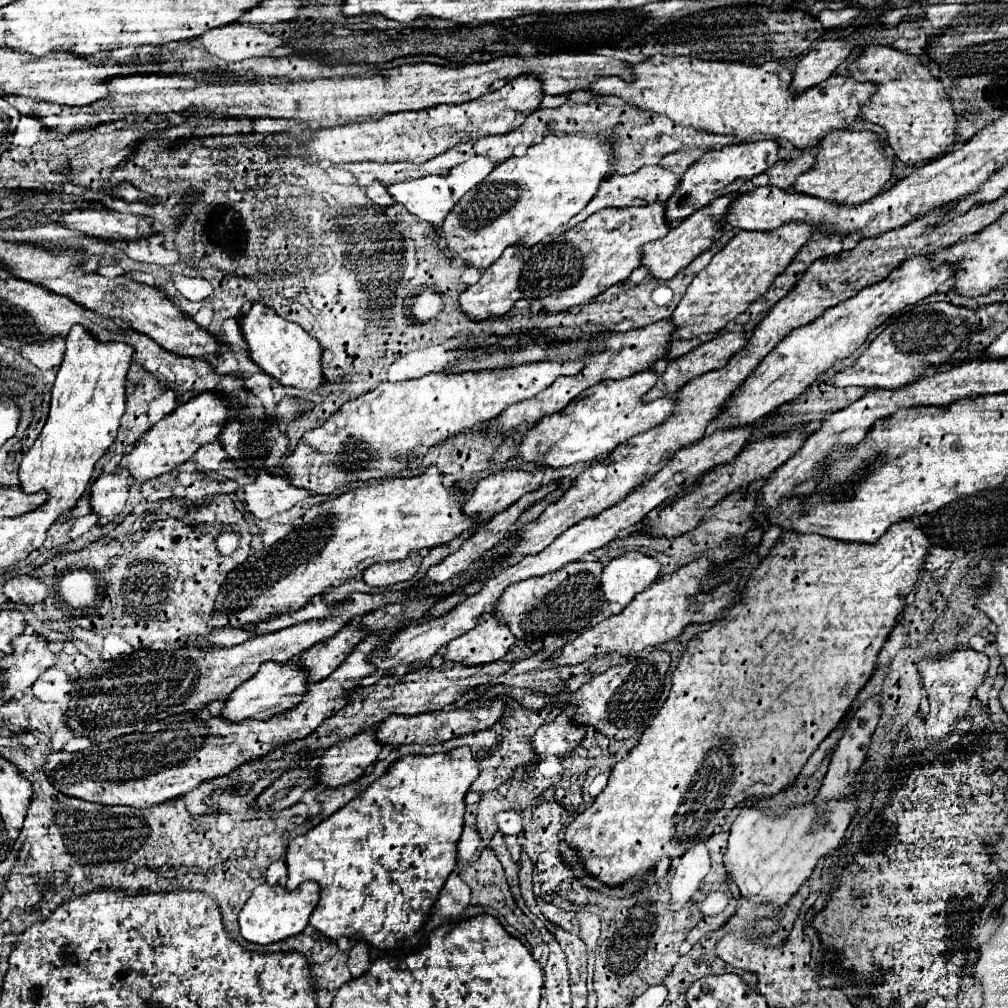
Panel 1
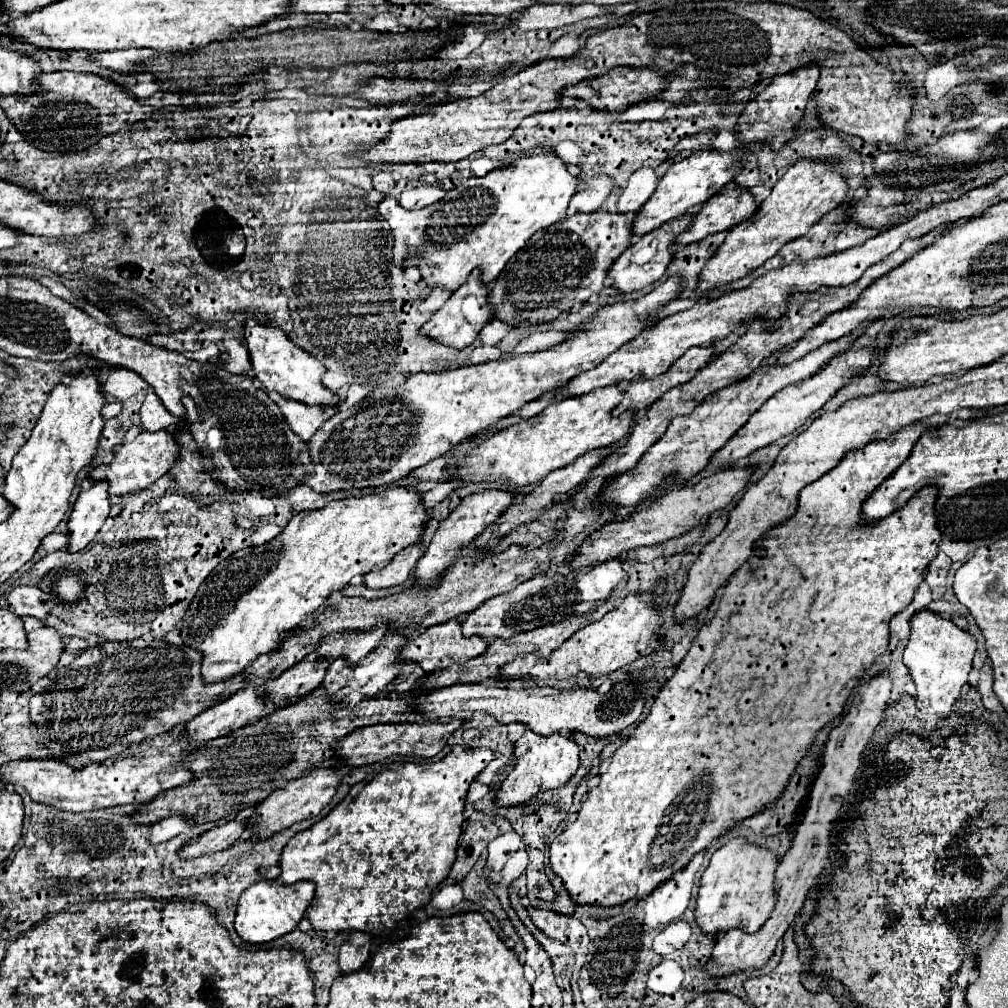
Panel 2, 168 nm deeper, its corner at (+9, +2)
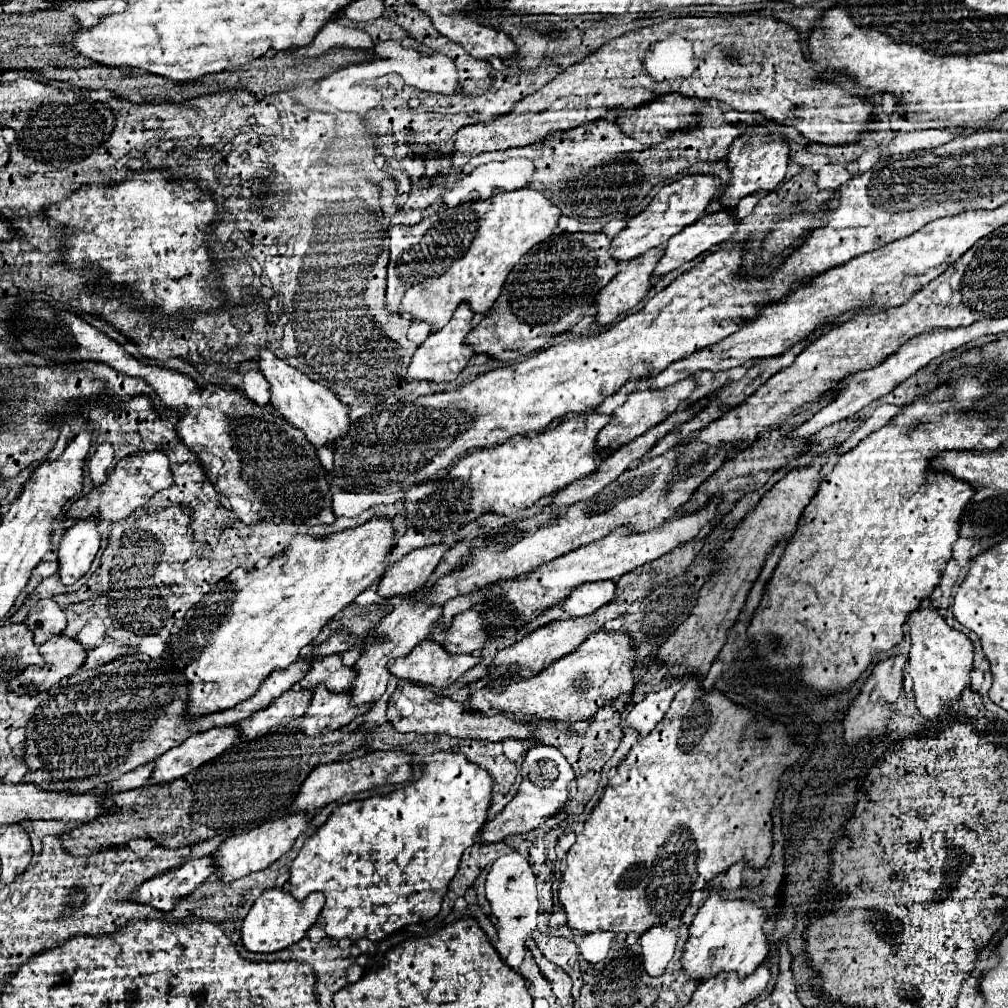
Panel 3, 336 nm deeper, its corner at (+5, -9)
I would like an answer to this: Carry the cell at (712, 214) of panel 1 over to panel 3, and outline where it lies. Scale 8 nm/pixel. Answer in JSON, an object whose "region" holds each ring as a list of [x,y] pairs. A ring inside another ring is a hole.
{"region":[[[654,247],[644,255],[628,261],[624,269],[598,293],[596,299],[596,325],[606,327],[616,321],[616,317],[628,313],[638,305],[650,291],[650,275],[660,261],[664,249]]]}

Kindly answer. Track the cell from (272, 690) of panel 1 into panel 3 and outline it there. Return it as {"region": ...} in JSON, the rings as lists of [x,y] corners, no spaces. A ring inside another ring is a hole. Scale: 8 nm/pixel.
{"region":[[[236,725],[214,727],[206,733],[188,737],[182,745],[166,751],[154,761],[150,783],[162,785],[184,777],[186,773],[224,753],[236,739],[238,739]]]}

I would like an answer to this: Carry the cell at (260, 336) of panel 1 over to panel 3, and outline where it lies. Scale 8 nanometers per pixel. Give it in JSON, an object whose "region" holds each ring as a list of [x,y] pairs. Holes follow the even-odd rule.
{"region":[[[260,349],[260,371],[270,383],[272,405],[290,425],[300,429],[314,447],[324,447],[346,437],[352,423],[348,415],[350,409],[344,403],[340,403],[340,399],[330,389],[316,381],[310,381],[304,373],[278,359],[270,349]]]}

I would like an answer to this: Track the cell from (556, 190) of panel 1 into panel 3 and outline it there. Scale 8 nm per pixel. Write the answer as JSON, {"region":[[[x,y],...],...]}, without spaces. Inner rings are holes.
{"region":[[[526,187],[494,195],[490,201],[446,209],[414,227],[390,227],[386,309],[400,315],[410,313],[414,321],[428,323],[432,331],[440,331],[460,303],[468,303],[472,313],[486,315],[510,269],[524,253],[552,235],[558,219],[560,209],[540,191]]]}

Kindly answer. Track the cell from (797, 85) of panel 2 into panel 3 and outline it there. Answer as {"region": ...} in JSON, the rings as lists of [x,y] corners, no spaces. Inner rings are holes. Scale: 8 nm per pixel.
{"region":[[[750,127],[750,131],[756,131],[758,135],[748,135],[748,139],[736,139],[732,145],[732,151],[728,151],[726,165],[732,173],[730,183],[726,185],[724,193],[718,197],[724,209],[734,211],[738,201],[746,195],[754,195],[758,191],[774,191],[786,175],[788,169],[788,157],[786,157],[786,143],[784,141],[770,141],[768,127]]]}

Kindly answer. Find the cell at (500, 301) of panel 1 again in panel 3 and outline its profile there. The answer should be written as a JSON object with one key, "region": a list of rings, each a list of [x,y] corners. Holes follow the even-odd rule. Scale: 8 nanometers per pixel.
{"region":[[[462,303],[462,305],[454,311],[450,323],[448,323],[442,331],[432,333],[432,335],[416,349],[416,353],[412,355],[412,361],[410,361],[410,367],[408,367],[408,373],[406,373],[404,379],[406,379],[406,381],[430,381],[430,383],[454,381],[454,379],[460,375],[460,371],[466,367],[468,359],[474,355],[474,353],[470,353],[470,349],[466,349],[466,345],[462,345],[466,333],[470,333],[470,329],[472,329],[472,317],[474,317],[474,313],[468,309],[466,303]]]}

